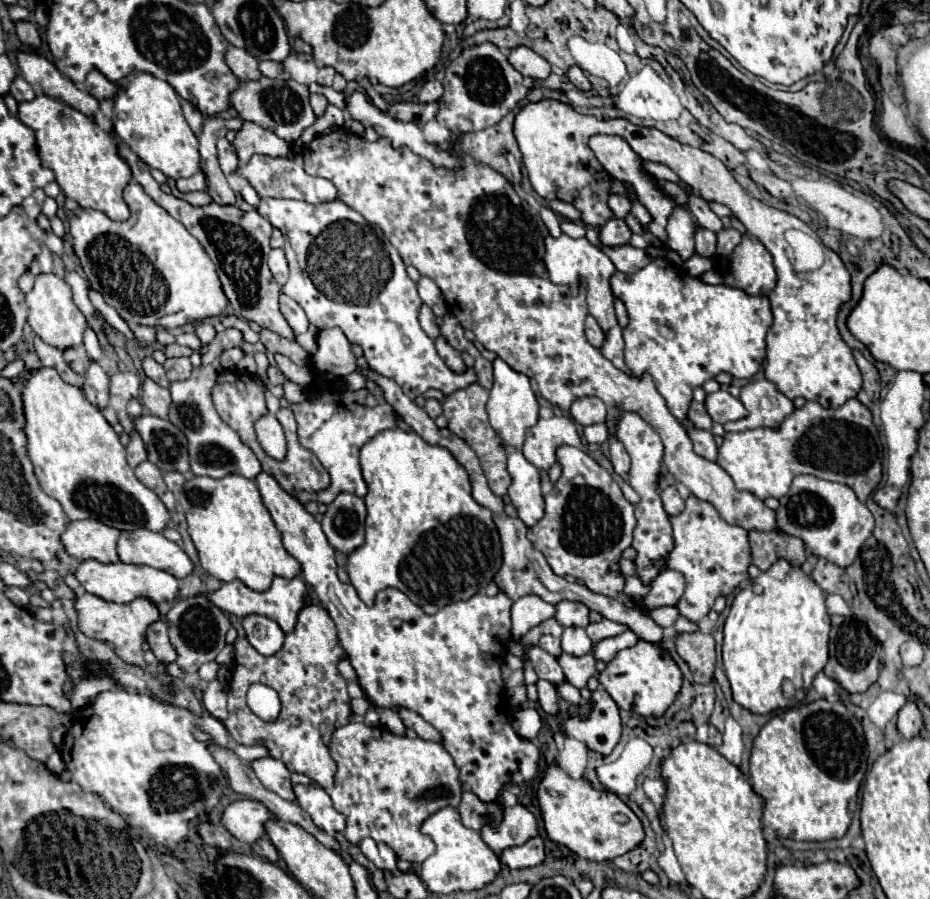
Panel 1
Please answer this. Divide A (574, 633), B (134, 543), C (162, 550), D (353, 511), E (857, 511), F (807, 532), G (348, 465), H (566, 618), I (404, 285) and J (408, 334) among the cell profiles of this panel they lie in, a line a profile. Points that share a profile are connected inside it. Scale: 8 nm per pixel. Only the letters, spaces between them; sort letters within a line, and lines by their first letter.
A
B C
D
E F
G
H
I J

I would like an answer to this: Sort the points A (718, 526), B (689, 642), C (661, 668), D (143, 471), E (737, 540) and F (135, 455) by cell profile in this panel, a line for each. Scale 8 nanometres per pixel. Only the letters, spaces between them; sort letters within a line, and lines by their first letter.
A E
B
C
D
F

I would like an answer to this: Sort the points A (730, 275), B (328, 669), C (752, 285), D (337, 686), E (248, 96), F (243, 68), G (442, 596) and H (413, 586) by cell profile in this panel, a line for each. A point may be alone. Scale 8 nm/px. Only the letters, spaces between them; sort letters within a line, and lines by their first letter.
A C
B D
E
F
G H

